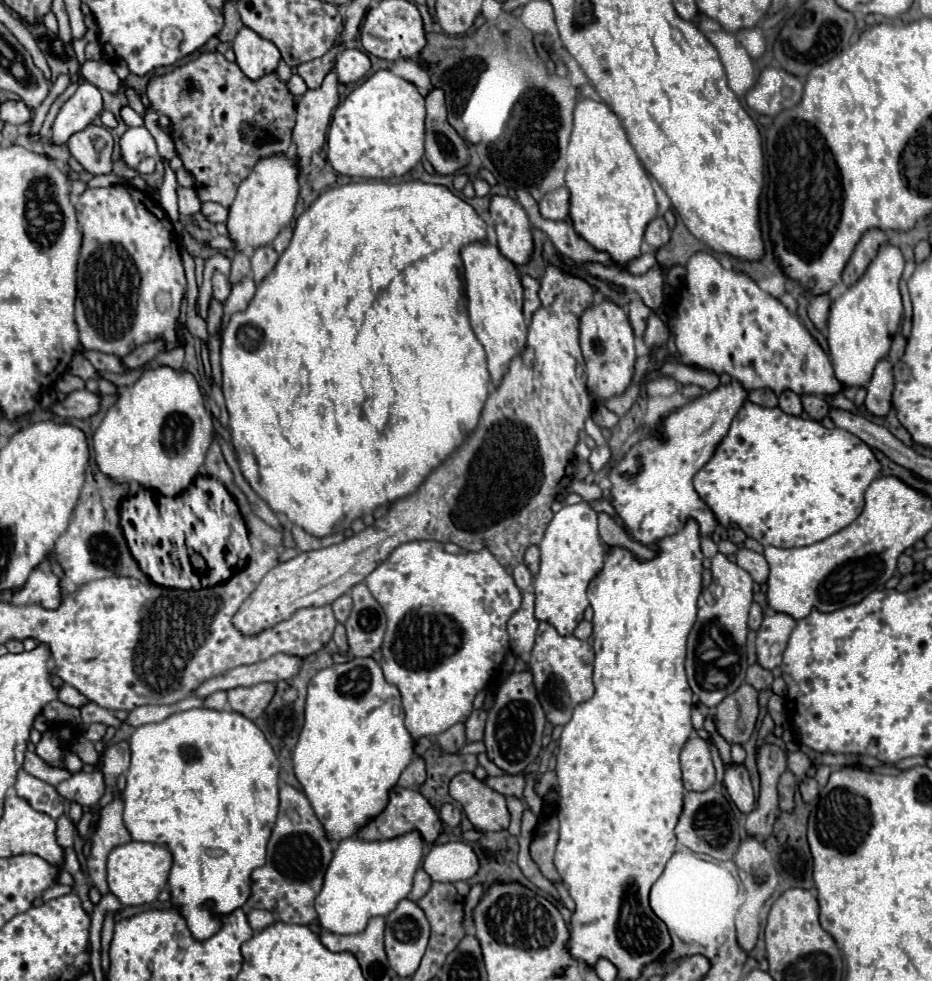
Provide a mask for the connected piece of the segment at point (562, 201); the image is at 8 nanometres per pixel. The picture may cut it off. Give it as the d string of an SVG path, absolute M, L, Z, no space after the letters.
M560 187L552 193L546 193L540 201L540 213L546 219L566 221L570 213L570 193L566 187Z

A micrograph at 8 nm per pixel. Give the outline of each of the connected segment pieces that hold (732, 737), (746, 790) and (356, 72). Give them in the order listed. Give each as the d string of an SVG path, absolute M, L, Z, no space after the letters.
M740 685L732 697L726 697L716 709L716 731L730 745L744 745L758 719L758 691L750 685Z
M730 765L730 767L726 767L724 787L726 787L730 799L736 803L736 807L742 813L750 813L756 807L752 783L750 783L750 777L748 777L748 771L744 769L744 765L740 765L740 767Z
M346 49L344 53L338 55L334 69L336 69L340 83L344 83L344 85L356 83L370 69L370 59L364 53L360 53L358 49Z

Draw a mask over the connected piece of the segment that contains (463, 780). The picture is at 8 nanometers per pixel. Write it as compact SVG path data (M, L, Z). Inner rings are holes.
M460 773L450 781L450 795L462 805L470 823L480 831L508 829L506 799L478 781L472 773Z

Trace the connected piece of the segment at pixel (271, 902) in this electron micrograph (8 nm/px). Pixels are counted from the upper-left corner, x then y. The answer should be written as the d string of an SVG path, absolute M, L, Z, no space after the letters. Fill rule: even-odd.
M282 785L280 811L268 841L266 865L254 869L252 873L252 895L248 899L248 907L266 909L274 915L276 921L308 925L316 919L314 899L322 887L322 879L332 853L334 845L326 839L326 833L316 819L306 795L292 785ZM268 887L274 893L268 893Z

